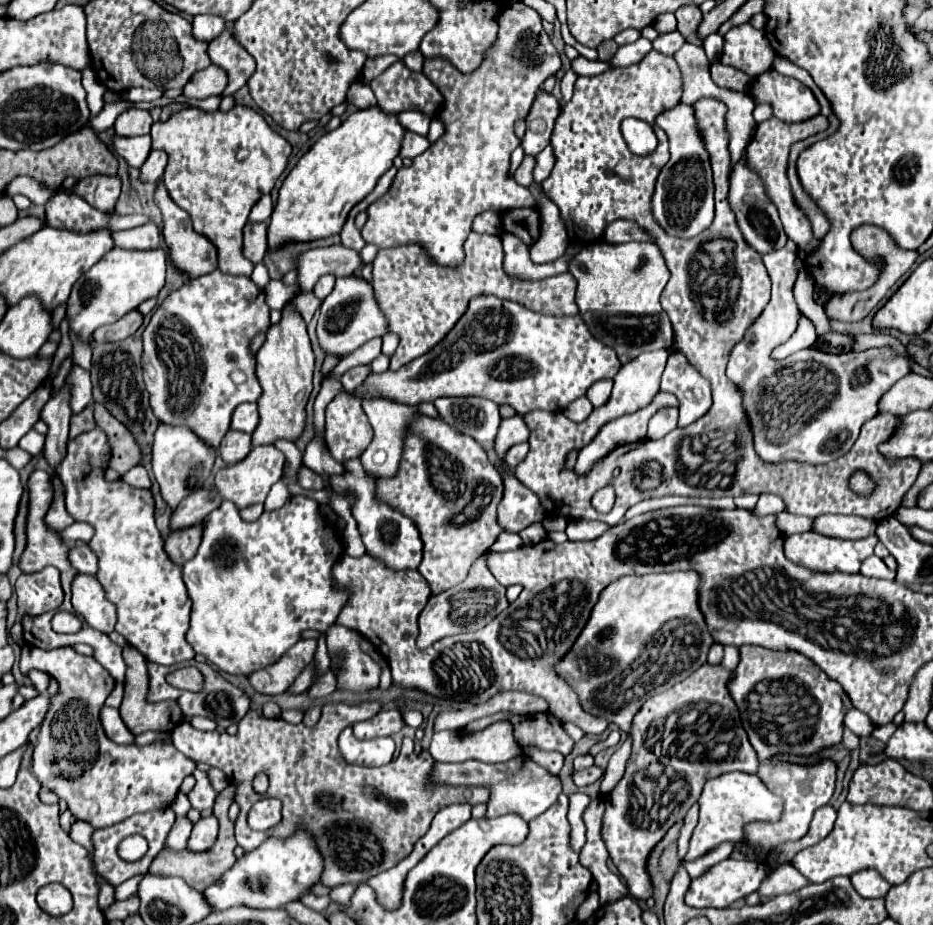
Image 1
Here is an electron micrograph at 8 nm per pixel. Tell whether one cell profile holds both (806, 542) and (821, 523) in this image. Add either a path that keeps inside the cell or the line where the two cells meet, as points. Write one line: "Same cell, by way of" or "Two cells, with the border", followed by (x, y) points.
Two cells, with the border (814, 532), (820, 533), (821, 535), (826, 535), (827, 537), (846, 540), (864, 539), (865, 537), (870, 537), (871, 535), (875, 534)

